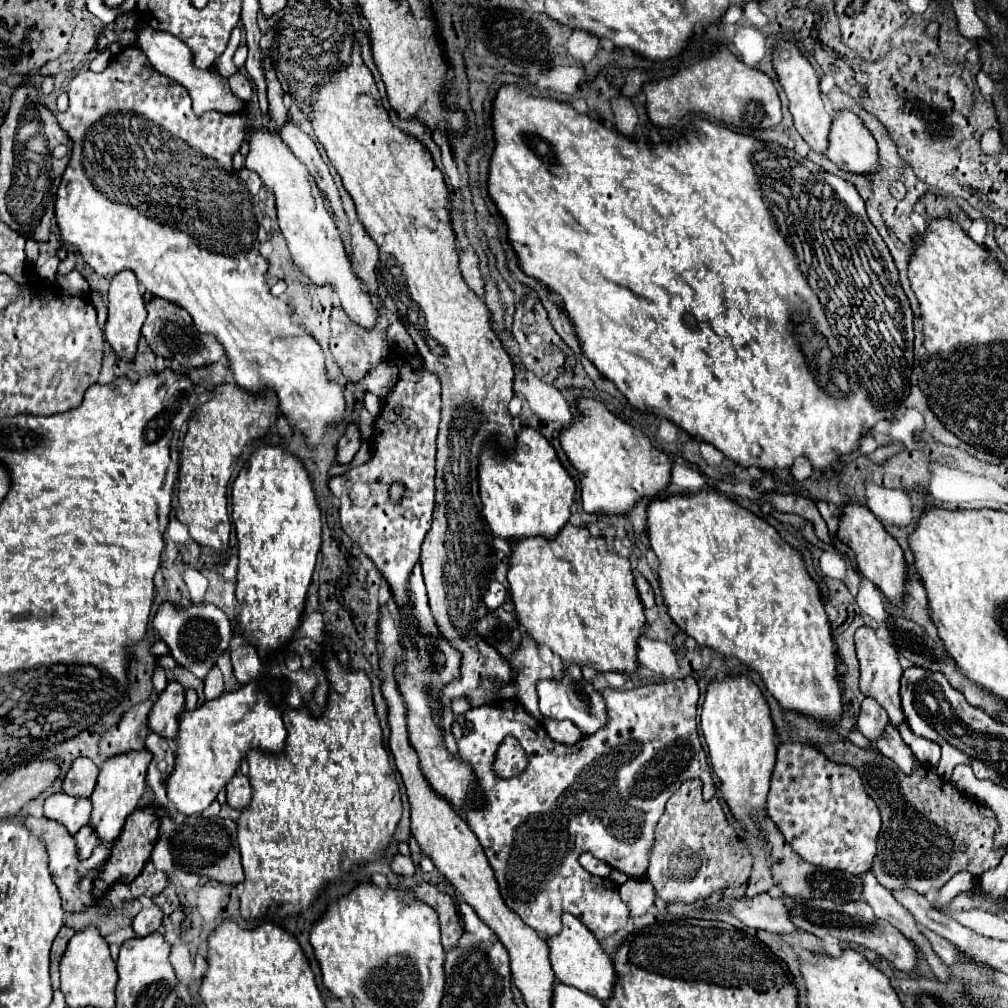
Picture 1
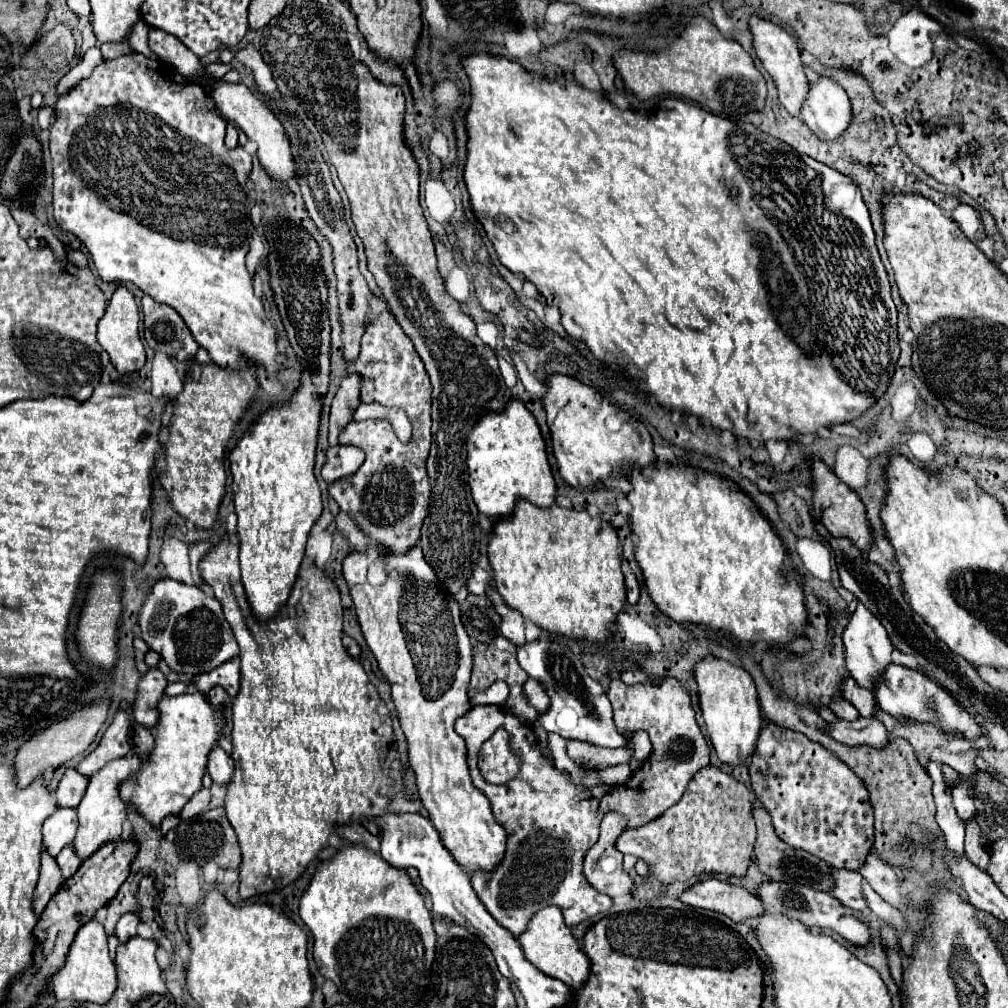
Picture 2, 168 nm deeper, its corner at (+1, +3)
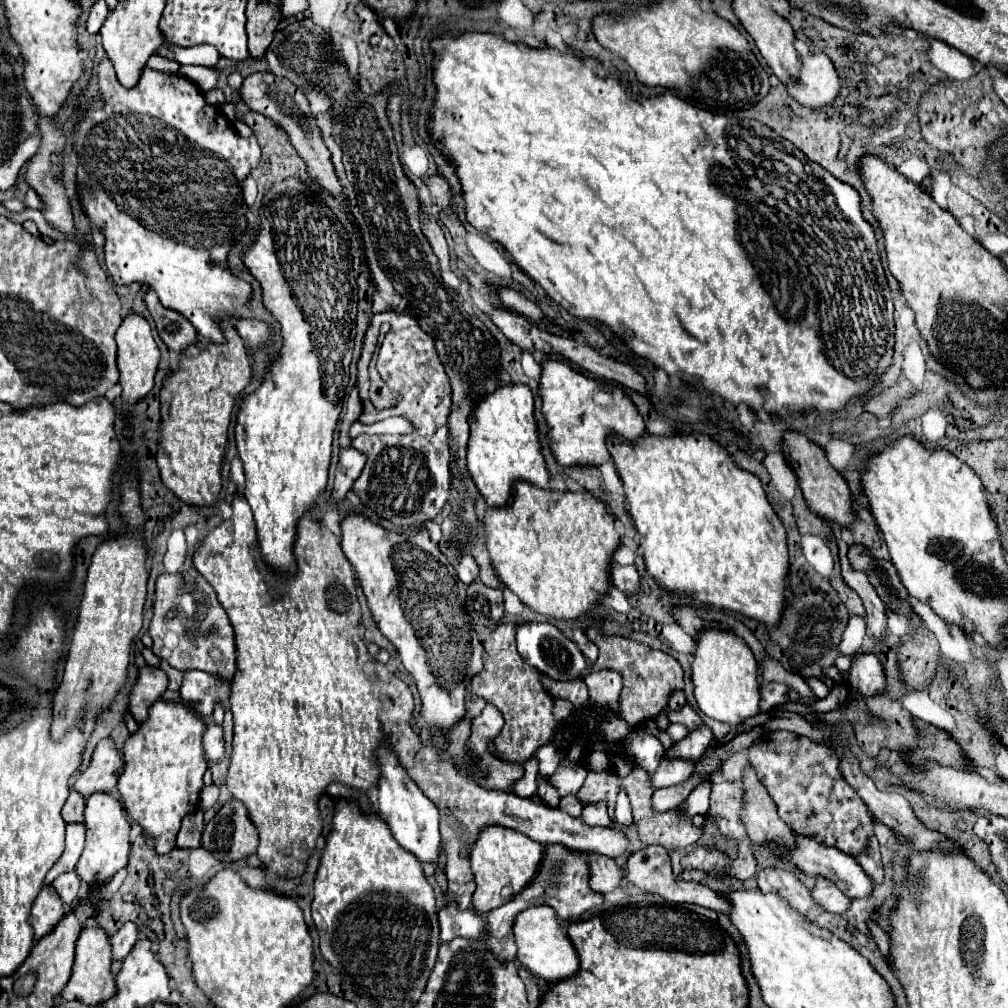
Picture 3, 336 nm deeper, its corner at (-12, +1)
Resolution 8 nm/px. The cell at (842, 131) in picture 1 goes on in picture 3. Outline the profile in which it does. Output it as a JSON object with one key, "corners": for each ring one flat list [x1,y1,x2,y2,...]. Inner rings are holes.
{"corners":[[824,53,800,59,802,59,800,75,796,81,786,83,788,93,798,103,812,109,822,109,824,105,832,105,840,89,840,77,832,61]]}

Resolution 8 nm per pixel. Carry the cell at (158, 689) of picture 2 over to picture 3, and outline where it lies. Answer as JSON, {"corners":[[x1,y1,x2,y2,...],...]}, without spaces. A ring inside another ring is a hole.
{"corners":[[150,665,142,667,138,671,138,679,130,691,130,701,128,701,128,709,130,709,132,717,138,723,146,721,148,705,158,701,166,689,168,689,168,677,162,669,150,667]]}

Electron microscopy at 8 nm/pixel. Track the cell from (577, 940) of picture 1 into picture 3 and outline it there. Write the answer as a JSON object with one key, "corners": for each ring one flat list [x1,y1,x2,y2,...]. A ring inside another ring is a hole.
{"corners":[[540,905,540,907,530,907,530,909,520,911,520,915,516,915,516,919,514,919,512,931,514,931,516,947,518,947,516,961,524,969,528,969,532,975,542,977,546,981,558,981,558,979,566,979,578,971,576,951,570,943,566,931,558,923,556,911,552,911,552,907]]}

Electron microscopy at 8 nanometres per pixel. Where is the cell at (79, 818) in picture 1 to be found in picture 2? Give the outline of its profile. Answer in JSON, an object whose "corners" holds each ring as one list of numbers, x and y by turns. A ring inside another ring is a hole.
{"corners":[[57,805,55,813,43,823,43,845,51,855,57,855,65,845,73,843,79,827,75,809,63,809]]}

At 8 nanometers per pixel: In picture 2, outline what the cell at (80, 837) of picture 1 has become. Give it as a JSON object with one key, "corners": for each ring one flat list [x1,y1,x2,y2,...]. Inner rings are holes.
{"corners":[[73,845,63,847,63,851,57,855,57,863,59,863,65,879,69,879,69,877,73,877,77,873,81,861,83,861,81,857,75,857,75,847]]}

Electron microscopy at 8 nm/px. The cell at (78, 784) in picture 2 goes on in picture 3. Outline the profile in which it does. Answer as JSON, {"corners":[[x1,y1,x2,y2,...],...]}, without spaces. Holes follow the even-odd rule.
{"corners":[[72,789,68,801,62,809,64,823,82,823,84,821,84,807,86,807,86,797,82,799,82,795]]}

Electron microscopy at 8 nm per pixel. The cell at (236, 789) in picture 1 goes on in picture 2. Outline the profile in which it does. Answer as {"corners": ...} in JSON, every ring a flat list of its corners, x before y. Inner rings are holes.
{"corners":[[215,747,209,755,209,775,213,783,227,787,231,783,233,773,235,773,235,761,231,761,231,757,221,747]]}

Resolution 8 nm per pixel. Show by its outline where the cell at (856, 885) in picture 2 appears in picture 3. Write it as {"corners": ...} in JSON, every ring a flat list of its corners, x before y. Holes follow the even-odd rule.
{"corners":[[818,879,812,889,812,899,816,899,816,903,830,913,844,913,850,903,850,899,828,879]]}

